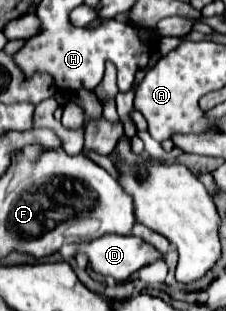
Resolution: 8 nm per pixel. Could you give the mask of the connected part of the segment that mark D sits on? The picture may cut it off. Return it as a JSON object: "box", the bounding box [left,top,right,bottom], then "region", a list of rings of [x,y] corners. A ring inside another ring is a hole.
{"box":[77,233,161,283],"region":[[[115,233],[103,235],[89,243],[79,243],[77,253],[91,261],[95,273],[113,277],[119,283],[127,281],[141,267],[161,259],[161,253],[155,253],[155,247],[147,245],[143,239]]]}

